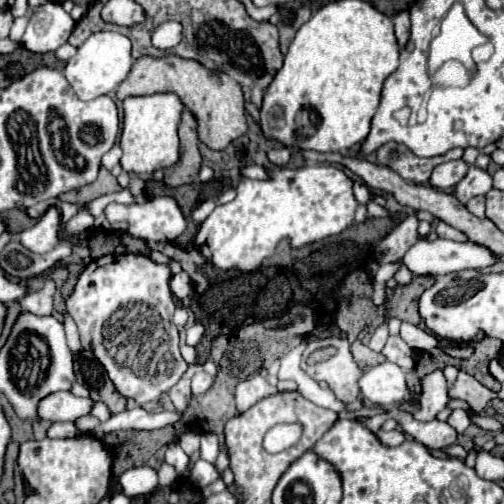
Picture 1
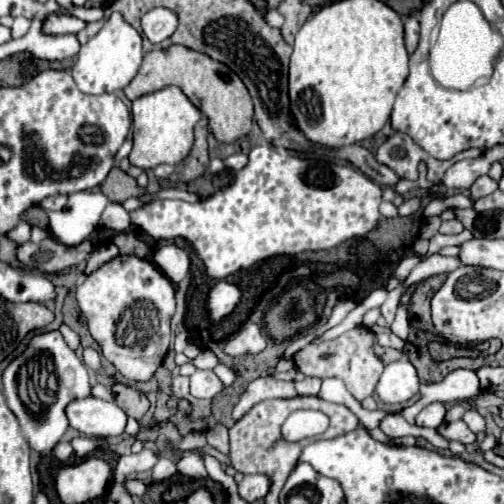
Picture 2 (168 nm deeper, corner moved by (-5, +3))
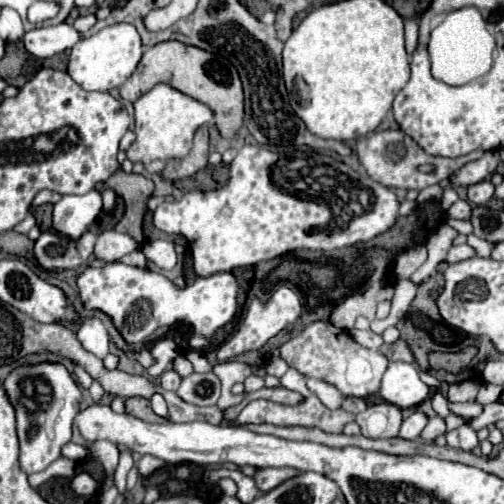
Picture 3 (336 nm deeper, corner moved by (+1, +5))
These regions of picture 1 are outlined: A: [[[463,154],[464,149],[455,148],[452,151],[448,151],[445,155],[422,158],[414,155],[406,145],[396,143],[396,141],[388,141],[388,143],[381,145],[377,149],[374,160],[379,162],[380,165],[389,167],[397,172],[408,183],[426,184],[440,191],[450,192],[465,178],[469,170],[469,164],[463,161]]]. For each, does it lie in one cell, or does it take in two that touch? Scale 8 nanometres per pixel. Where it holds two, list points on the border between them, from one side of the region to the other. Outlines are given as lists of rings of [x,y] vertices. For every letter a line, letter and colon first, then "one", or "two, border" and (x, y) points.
A: two, border (462, 158), (446, 160), (438, 164), (431, 172), (427, 181), (428, 184)

